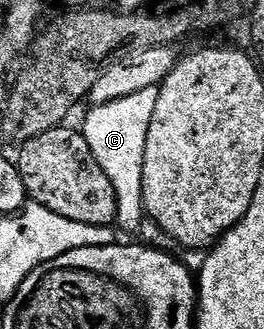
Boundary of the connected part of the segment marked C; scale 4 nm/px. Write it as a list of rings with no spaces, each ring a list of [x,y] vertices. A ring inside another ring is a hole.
[[[153,86],[140,92],[132,92],[132,96],[124,96],[120,100],[112,100],[103,106],[93,107],[86,118],[86,123],[80,126],[88,140],[88,148],[92,148],[92,156],[96,156],[96,164],[104,168],[104,176],[114,189],[114,203],[118,209],[116,226],[119,231],[134,230],[144,222],[144,207],[142,204],[142,173],[144,172],[144,148],[148,144],[148,128],[152,124],[152,112],[156,108],[158,91]]]

